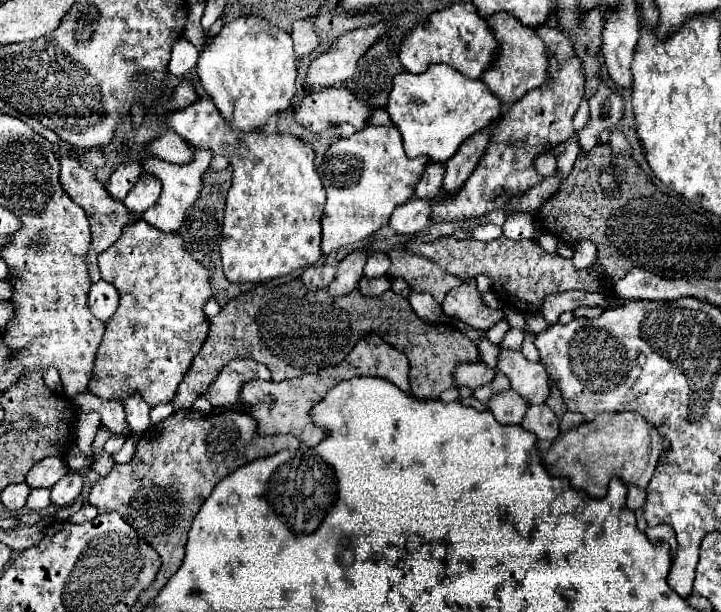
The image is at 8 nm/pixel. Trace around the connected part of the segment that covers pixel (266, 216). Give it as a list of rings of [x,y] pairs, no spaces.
[[[206,97],[198,99],[194,105],[168,115],[166,129],[172,129],[182,139],[190,141],[194,147],[208,147],[212,153],[228,157],[234,167],[232,187],[226,199],[224,227],[222,227],[222,267],[230,283],[264,283],[276,277],[284,277],[300,267],[310,267],[322,257],[320,251],[320,219],[326,203],[324,185],[314,167],[314,151],[294,135],[266,135],[262,131],[242,133],[230,127],[214,103]]]

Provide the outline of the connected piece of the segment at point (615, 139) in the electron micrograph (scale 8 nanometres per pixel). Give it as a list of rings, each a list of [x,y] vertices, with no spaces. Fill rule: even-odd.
[[[614,131],[614,133],[612,133],[612,137],[610,137],[610,147],[612,147],[614,151],[618,151],[618,153],[630,155],[630,145],[628,145],[626,137],[624,137],[620,131]]]

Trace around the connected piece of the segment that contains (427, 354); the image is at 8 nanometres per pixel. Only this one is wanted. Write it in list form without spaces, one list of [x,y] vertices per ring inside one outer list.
[[[290,281],[276,289],[256,285],[248,293],[240,293],[222,311],[210,319],[206,343],[192,359],[172,407],[192,409],[194,399],[204,395],[218,377],[218,371],[232,359],[254,359],[264,363],[274,381],[294,379],[304,373],[316,373],[334,367],[354,349],[366,335],[378,335],[394,349],[402,351],[410,361],[410,385],[416,399],[438,399],[444,389],[454,387],[452,371],[464,361],[478,361],[478,349],[452,323],[424,323],[416,317],[406,297],[386,291],[378,297],[366,297],[358,289],[344,297],[332,297],[326,289],[308,289],[302,281]]]

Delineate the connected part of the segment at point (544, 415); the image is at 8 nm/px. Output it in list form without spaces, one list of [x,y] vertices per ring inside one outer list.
[[[546,403],[542,405],[530,405],[526,411],[526,417],[522,421],[522,427],[530,433],[534,433],[540,441],[554,441],[560,435],[560,419],[550,411]]]

